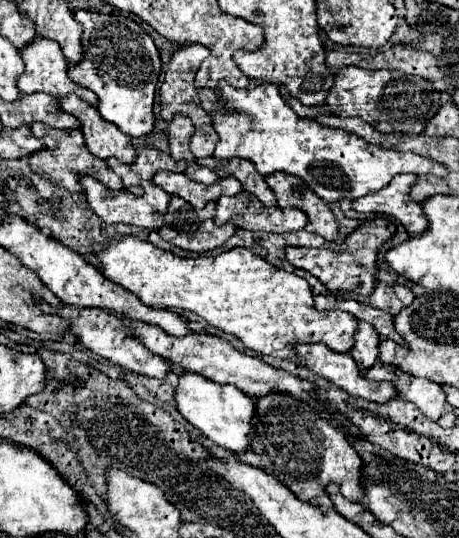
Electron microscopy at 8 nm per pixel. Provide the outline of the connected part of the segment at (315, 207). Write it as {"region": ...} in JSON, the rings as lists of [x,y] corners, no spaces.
{"region":[[[275,172],[267,176],[267,184],[275,192],[279,208],[287,208],[287,206],[299,208],[309,216],[309,222],[313,224],[313,230],[319,236],[323,236],[329,242],[337,240],[339,224],[329,204],[321,200],[311,188],[307,188],[301,178],[285,172]]]}

